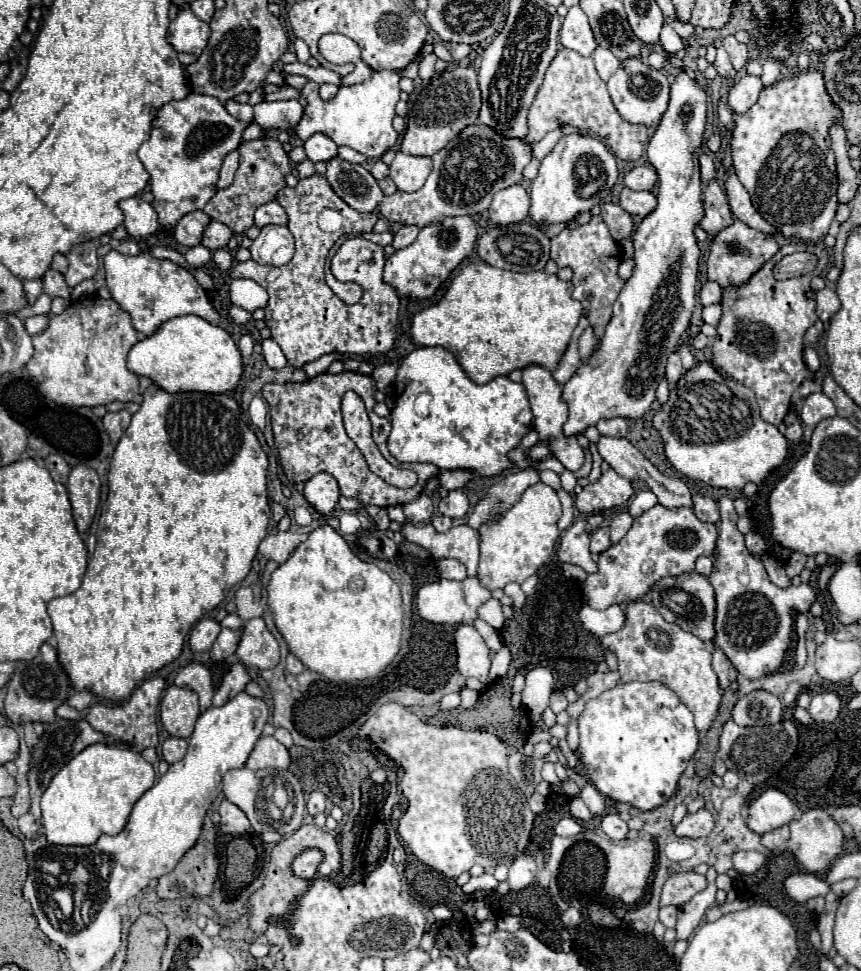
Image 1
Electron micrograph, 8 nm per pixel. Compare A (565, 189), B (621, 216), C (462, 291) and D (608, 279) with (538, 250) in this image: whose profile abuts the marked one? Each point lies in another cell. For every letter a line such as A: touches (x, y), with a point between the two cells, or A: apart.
A: touches (534, 224)
B: apart
C: touches (509, 269)
D: touches (550, 248)

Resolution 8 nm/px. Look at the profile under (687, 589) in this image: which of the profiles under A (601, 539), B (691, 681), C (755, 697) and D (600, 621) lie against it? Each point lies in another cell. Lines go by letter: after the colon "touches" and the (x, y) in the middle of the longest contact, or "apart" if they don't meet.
A: apart
B: touches (676, 623)
C: apart
D: apart

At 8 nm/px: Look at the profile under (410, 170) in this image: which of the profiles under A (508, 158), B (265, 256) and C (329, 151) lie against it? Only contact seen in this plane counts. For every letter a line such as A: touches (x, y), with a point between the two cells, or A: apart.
A: touches (423, 184)
B: apart
C: apart

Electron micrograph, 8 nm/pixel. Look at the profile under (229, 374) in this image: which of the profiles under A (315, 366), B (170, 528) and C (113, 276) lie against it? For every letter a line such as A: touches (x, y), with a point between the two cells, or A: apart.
A: apart
B: touches (189, 391)
C: touches (179, 316)

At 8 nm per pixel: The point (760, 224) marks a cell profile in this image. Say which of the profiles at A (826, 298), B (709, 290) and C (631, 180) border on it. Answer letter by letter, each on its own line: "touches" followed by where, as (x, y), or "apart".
A: apart
B: apart
C: apart

